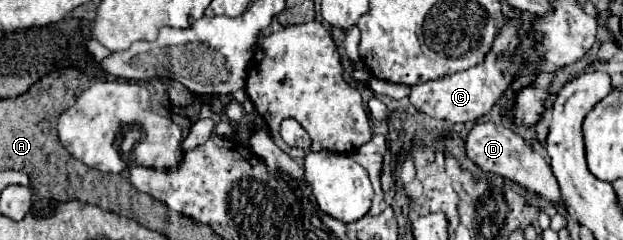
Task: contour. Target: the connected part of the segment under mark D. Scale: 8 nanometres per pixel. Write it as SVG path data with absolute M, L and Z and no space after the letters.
M483 121L477 123L465 141L467 147L467 155L473 163L477 163L485 173L497 173L517 185L521 185L525 191L535 193L551 203L559 203L561 201L561 193L559 193L559 185L551 173L549 163L545 161L543 155L539 155L537 151L533 151L533 147L519 137L513 129L501 125L501 123L493 123L493 121Z

